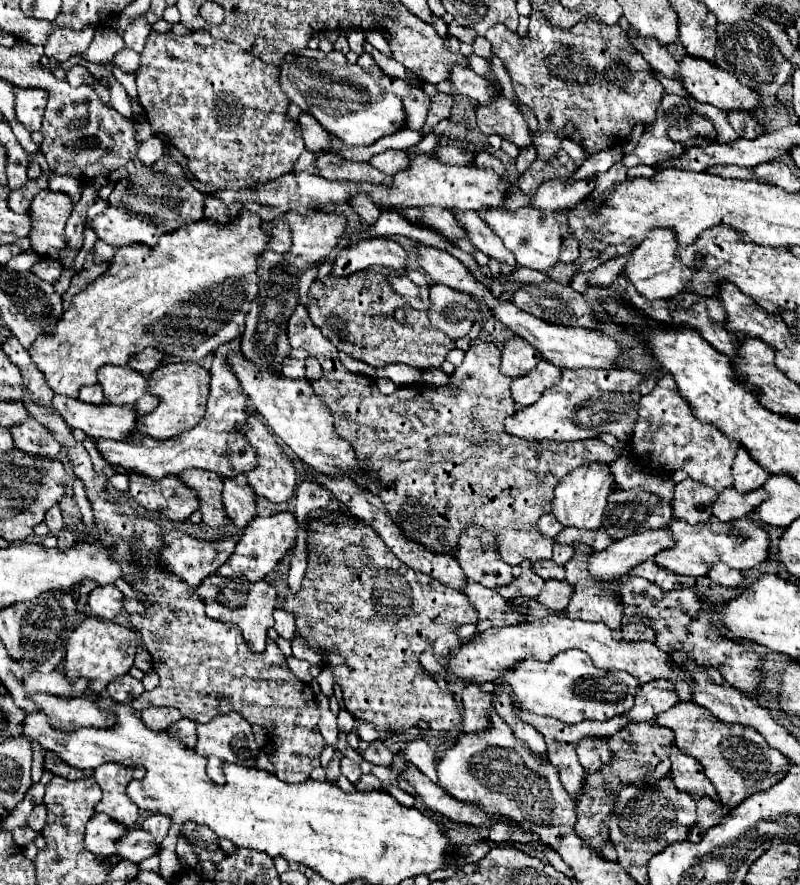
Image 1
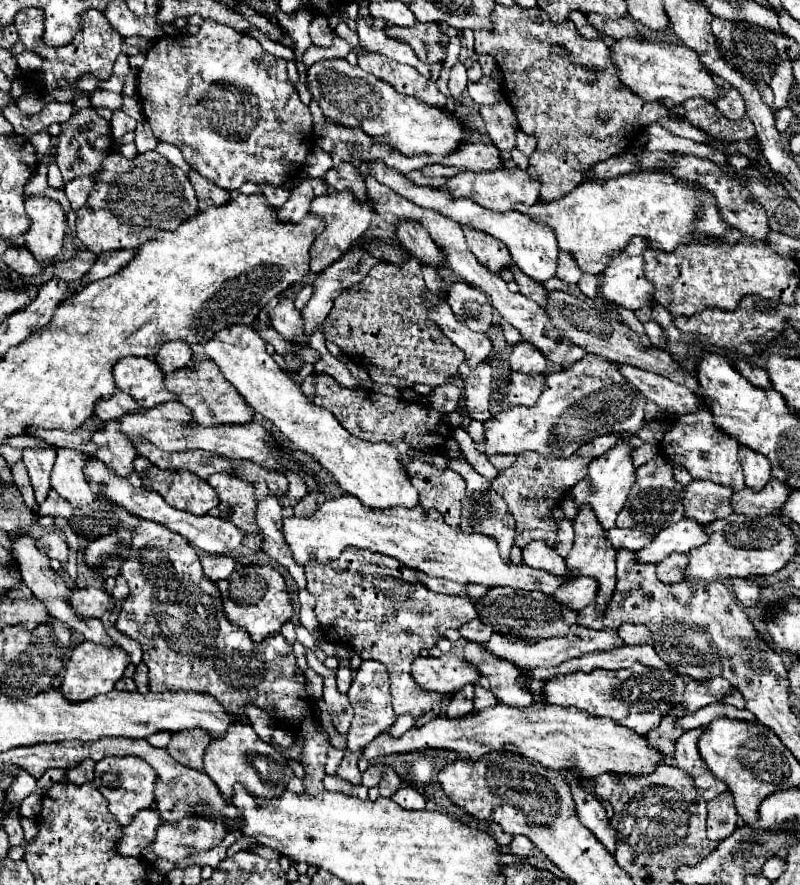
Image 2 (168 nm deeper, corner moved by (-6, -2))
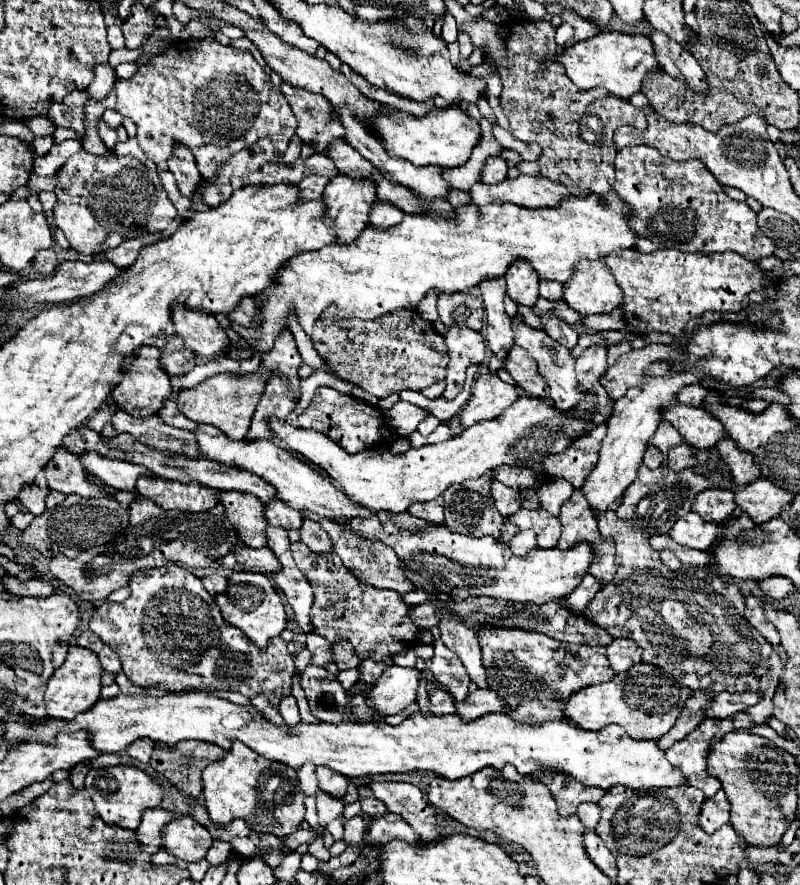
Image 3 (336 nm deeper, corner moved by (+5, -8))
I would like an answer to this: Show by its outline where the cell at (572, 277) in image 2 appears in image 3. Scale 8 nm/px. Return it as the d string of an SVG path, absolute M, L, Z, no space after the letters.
M540 280L540 298L546 300L562 300L562 284L560 282L546 282Z

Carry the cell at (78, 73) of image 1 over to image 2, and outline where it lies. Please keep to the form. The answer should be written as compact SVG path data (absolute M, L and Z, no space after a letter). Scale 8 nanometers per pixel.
M95 90L91 94L91 104L109 108L109 110L117 110L117 108L121 108L121 96L115 92L107 92L107 90Z

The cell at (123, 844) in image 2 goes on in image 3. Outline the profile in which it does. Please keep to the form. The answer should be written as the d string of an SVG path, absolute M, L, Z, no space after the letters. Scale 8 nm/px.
M146 810L140 828L136 830L138 842L140 842L140 850L148 852L148 854L156 854L160 848L164 848L162 844L162 834L164 834L164 826L172 822L172 812L170 810Z

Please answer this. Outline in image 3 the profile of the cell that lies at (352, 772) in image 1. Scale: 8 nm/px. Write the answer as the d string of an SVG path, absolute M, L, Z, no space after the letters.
M316 768L316 776L318 776L318 786L322 792L326 792L332 798L344 798L346 794L346 786L348 786L348 778L340 776L338 772L332 772L330 768Z

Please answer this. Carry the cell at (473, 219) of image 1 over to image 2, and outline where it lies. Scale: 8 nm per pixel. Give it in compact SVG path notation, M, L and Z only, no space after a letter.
M511 262L511 272L513 272L513 276L515 276L515 282L519 284L519 292L521 294L527 294L531 300L535 300L537 304L545 304L545 296L547 296L547 290L541 286L541 284L537 284L533 278L527 278L527 274L523 274L517 266L515 266L515 262Z

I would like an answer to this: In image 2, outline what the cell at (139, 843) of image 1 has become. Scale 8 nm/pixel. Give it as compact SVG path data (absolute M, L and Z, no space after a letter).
M189 816L179 822L165 822L159 826L155 840L149 844L159 858L185 860L193 852L207 852L221 844L225 828L207 818Z

